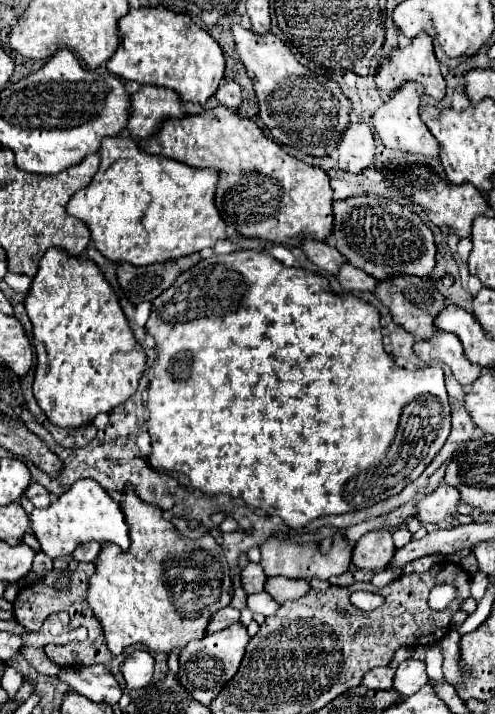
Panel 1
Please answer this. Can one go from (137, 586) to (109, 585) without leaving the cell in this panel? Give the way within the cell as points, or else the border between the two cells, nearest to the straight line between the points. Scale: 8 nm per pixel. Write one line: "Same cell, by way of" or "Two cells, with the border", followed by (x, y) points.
Same cell, by way of (121, 604)

